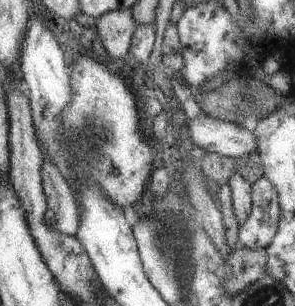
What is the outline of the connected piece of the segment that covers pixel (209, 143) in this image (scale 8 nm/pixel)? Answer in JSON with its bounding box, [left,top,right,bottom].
[187,112,257,159]

